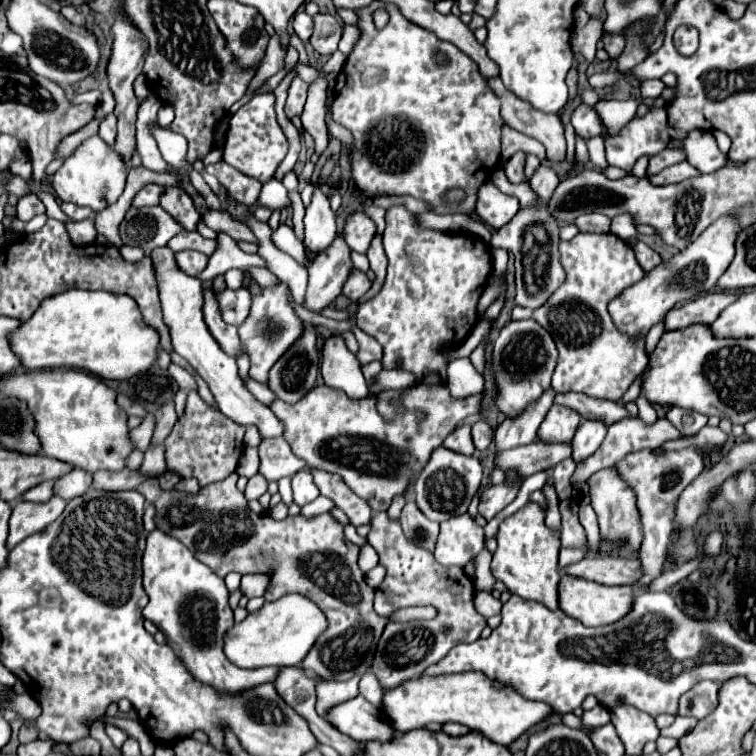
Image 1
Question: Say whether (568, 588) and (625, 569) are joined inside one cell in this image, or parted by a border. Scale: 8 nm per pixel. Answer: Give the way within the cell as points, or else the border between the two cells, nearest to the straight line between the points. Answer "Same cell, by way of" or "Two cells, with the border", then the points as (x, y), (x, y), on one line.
Two cells, with the border (563, 574), (572, 577), (584, 578), (585, 580), (592, 580), (593, 582), (597, 582), (597, 584), (604, 584), (605, 586), (632, 586)

